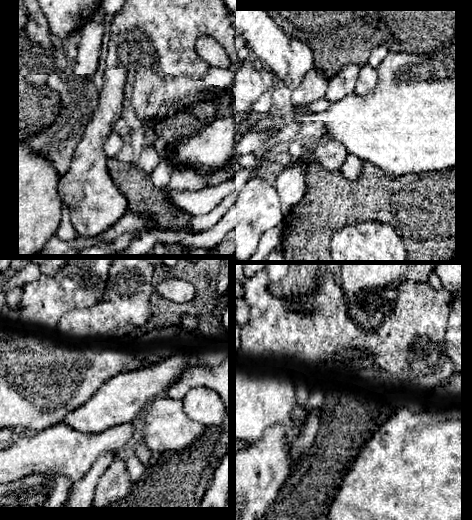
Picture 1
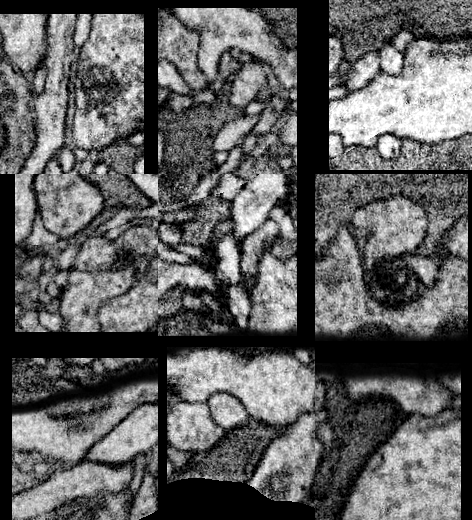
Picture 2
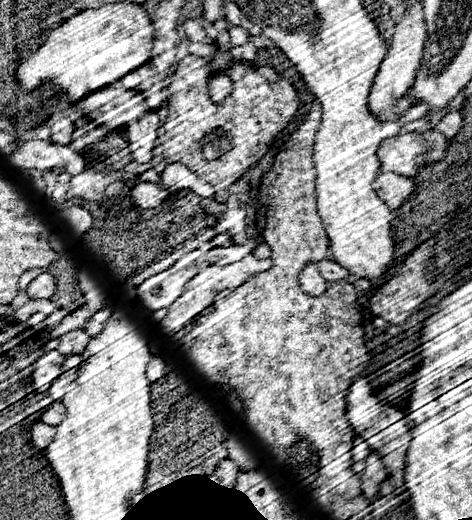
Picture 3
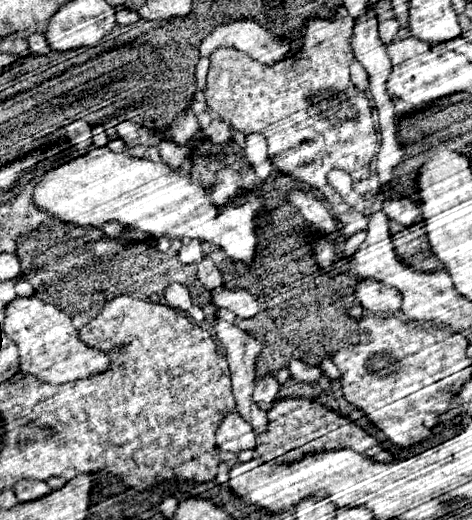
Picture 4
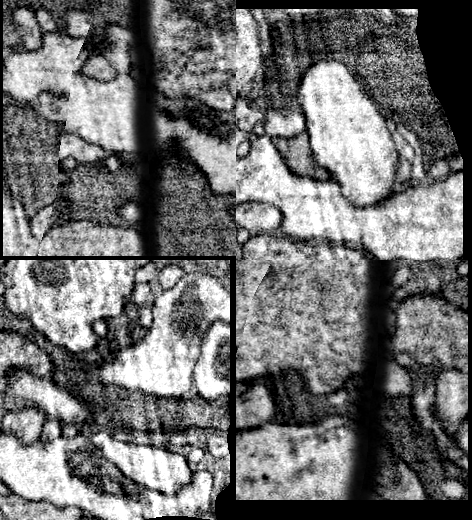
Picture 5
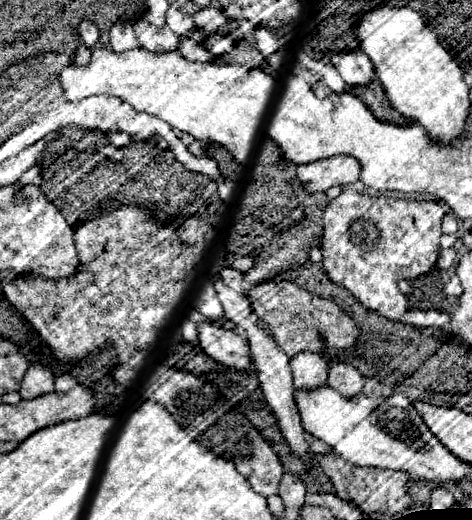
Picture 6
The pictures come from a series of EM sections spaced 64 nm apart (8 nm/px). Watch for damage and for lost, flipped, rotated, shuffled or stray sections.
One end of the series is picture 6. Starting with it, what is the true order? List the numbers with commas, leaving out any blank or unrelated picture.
6, 5, 4, 3, 2, 1

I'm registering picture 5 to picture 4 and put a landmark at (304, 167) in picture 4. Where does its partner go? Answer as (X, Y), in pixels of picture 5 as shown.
(192, 76)

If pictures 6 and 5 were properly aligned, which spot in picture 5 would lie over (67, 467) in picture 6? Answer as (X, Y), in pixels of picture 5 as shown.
(240, 474)

